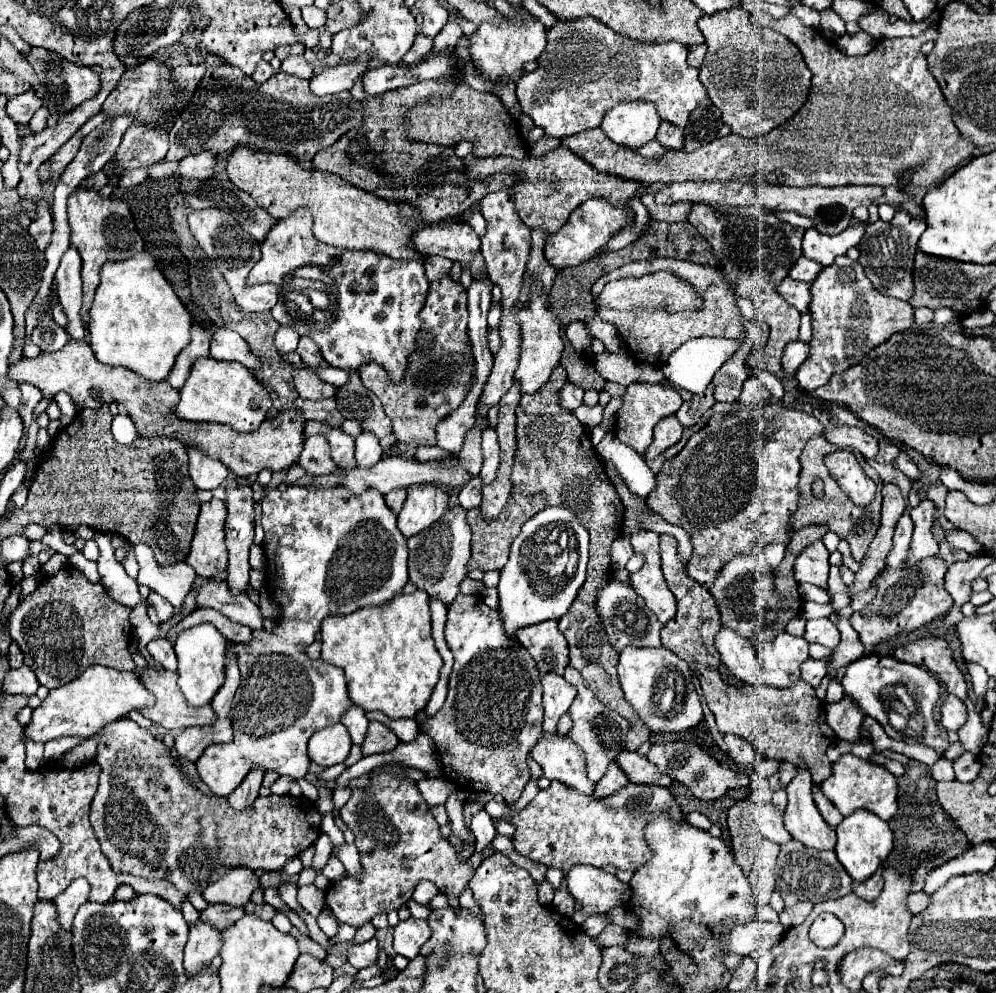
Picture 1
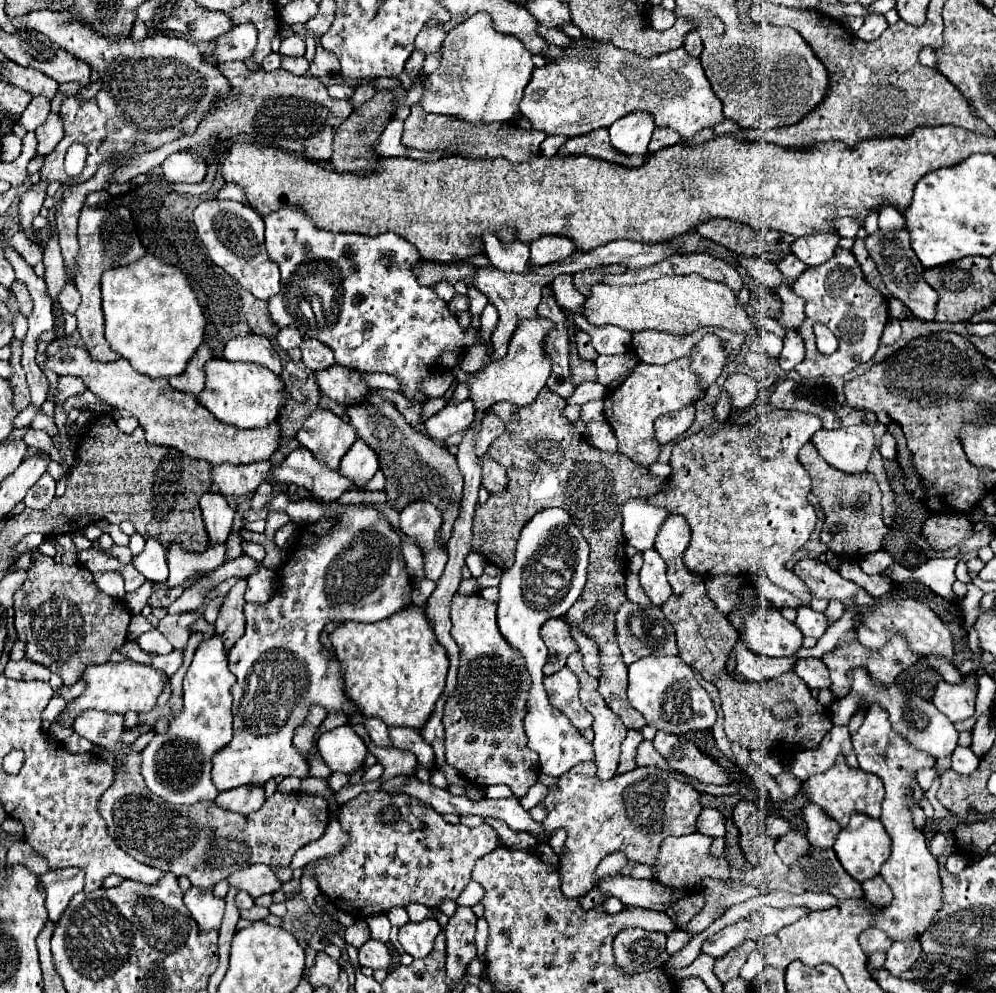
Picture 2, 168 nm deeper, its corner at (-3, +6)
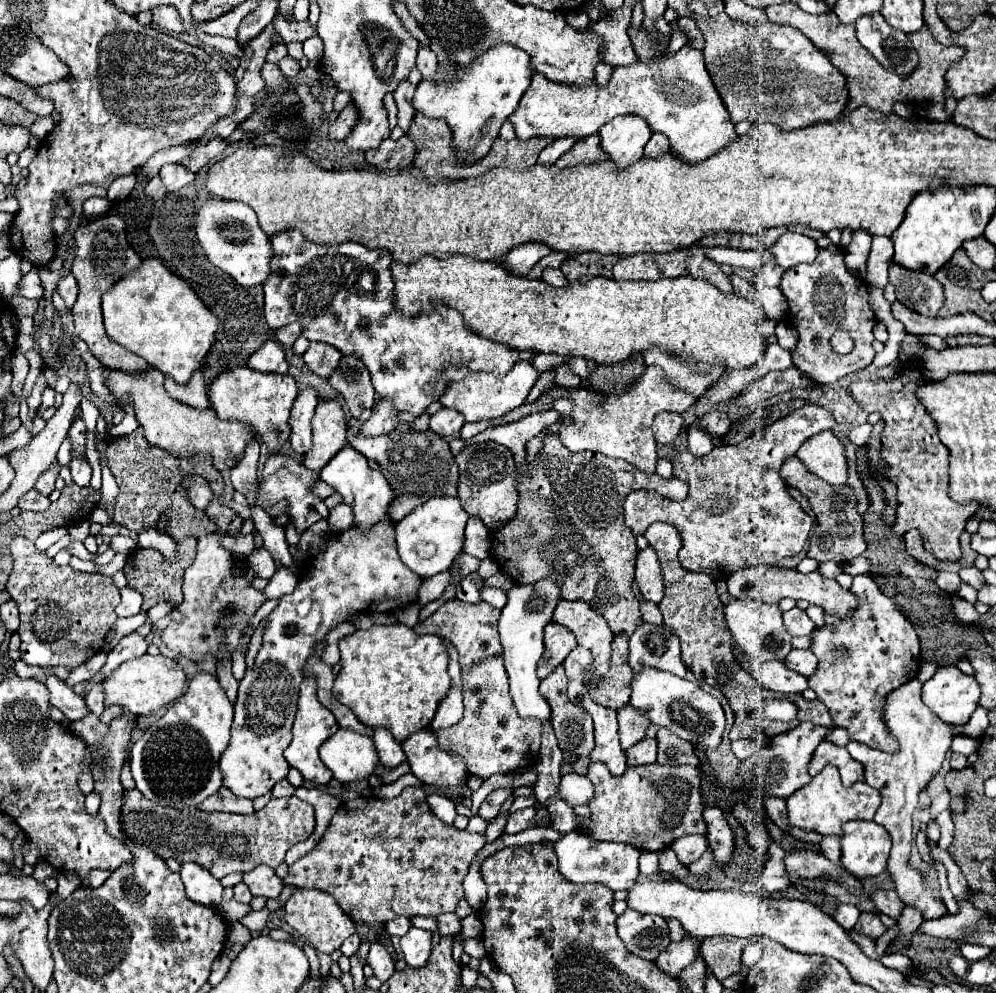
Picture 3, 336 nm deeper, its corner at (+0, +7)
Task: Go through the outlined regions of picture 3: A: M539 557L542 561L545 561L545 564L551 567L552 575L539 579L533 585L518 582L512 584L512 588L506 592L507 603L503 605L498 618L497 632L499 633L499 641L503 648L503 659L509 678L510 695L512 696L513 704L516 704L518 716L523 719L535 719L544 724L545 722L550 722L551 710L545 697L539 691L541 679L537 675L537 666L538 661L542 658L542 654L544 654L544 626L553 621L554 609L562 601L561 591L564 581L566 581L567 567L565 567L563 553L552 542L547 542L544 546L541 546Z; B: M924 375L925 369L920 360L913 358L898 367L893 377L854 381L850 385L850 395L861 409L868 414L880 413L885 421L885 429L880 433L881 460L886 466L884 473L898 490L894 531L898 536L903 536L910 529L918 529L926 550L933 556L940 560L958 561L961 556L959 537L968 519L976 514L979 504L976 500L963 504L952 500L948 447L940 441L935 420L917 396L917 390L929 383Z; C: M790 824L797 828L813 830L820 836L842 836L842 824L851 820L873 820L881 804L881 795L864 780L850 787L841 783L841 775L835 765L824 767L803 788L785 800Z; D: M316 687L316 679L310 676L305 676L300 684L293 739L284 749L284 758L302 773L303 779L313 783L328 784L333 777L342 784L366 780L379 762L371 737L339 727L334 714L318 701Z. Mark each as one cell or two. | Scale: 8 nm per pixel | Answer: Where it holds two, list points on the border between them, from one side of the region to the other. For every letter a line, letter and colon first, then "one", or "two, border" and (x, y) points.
A: one
B: one
C: one
D: two, border (339, 727), (318, 748), (318, 756), (321, 762), (333, 776)

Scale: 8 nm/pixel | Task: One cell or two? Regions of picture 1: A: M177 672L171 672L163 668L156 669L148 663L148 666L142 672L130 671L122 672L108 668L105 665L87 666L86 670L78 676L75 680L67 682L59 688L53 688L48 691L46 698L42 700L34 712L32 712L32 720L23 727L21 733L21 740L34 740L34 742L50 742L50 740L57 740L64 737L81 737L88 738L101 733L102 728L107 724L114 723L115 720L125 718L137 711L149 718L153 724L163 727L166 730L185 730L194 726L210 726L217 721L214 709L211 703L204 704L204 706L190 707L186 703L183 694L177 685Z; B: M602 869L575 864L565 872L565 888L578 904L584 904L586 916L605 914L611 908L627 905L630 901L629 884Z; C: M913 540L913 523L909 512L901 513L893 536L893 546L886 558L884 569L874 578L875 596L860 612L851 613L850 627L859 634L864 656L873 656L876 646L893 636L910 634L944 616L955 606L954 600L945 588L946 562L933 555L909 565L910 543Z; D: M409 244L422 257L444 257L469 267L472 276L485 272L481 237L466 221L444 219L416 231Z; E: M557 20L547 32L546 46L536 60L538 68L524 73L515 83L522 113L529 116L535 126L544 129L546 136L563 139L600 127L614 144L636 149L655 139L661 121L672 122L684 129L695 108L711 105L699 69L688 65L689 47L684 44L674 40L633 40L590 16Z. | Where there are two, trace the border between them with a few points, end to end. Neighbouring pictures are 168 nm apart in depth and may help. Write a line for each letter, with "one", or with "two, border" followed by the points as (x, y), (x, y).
A: two, border (135, 671), (139, 681), (154, 697), (151, 705), (140, 707), (136, 710)
B: one
C: one
D: one
E: two, border (661, 120), (655, 106), (650, 101), (623, 100), (614, 104), (603, 115), (599, 126)

